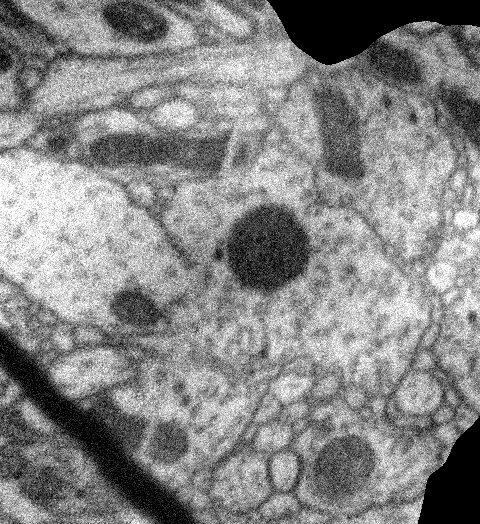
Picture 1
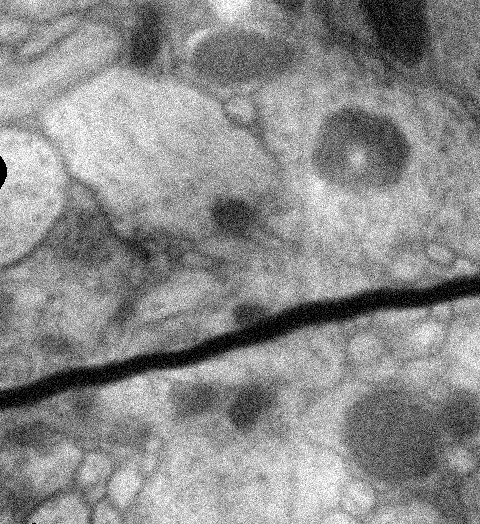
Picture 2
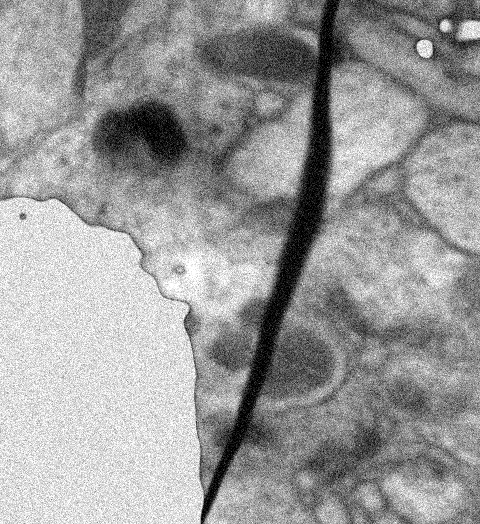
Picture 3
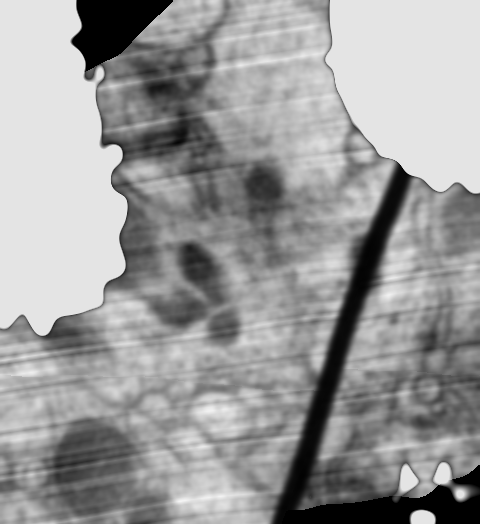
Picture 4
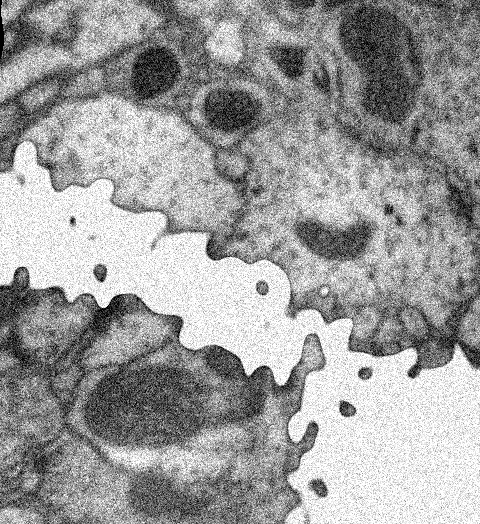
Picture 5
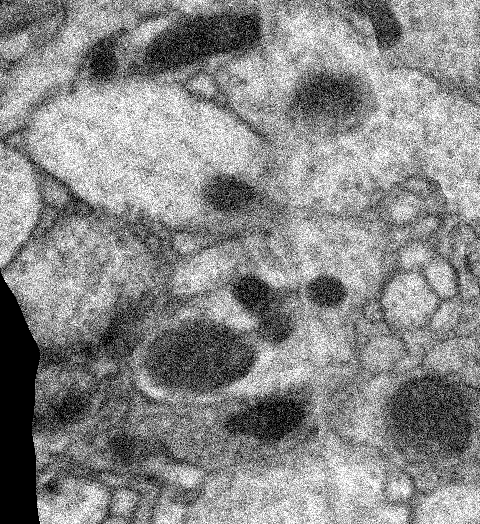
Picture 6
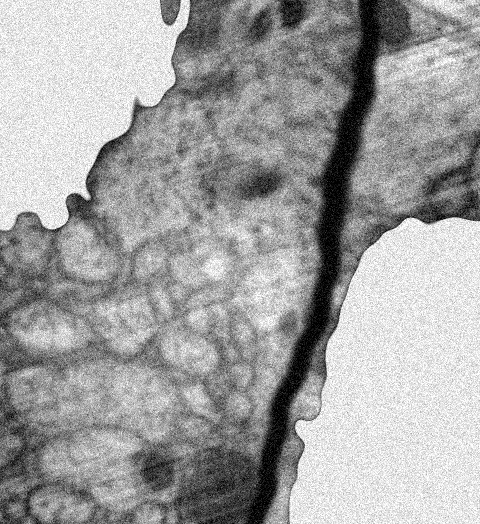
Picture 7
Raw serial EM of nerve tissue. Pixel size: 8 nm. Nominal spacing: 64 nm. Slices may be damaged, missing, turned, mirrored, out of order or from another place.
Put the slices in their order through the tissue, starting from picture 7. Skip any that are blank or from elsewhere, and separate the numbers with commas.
7, 5, 4, 2, 3, 6, 1

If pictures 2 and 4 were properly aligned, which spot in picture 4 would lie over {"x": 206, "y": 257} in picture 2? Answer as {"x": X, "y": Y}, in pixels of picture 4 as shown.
{"x": 211, "y": 191}

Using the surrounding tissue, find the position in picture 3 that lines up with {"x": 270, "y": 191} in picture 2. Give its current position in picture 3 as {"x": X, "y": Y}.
{"x": 240, "y": 183}

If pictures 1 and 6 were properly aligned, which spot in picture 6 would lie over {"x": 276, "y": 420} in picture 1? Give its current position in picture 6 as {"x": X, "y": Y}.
{"x": 414, "y": 240}

